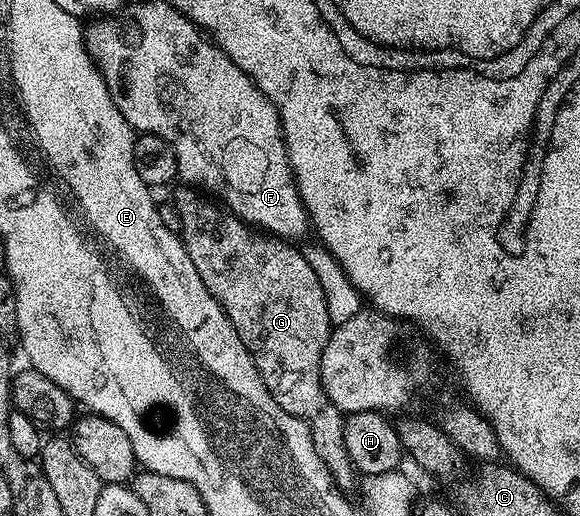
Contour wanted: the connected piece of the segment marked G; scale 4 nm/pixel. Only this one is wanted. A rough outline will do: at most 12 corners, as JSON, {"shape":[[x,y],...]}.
{"shape":[[196,189],[179,233],[267,392],[353,486],[321,379],[331,319],[296,245]]}

